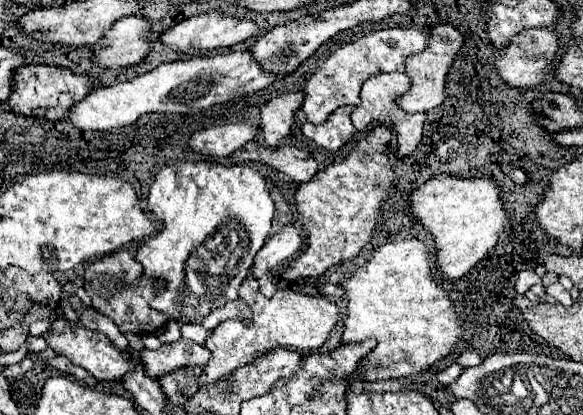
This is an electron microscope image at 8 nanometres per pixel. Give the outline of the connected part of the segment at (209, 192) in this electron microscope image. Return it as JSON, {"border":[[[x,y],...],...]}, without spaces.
{"border":[[[175,160],[173,164],[163,166],[151,184],[149,210],[163,224],[163,230],[149,238],[135,254],[135,258],[143,264],[145,276],[165,278],[167,290],[151,300],[151,308],[171,314],[177,322],[199,322],[211,310],[223,306],[227,300],[235,300],[241,282],[247,278],[249,268],[253,266],[253,258],[259,248],[265,244],[275,204],[271,194],[267,192],[267,182],[263,174],[251,164],[221,164],[209,160]]]}

